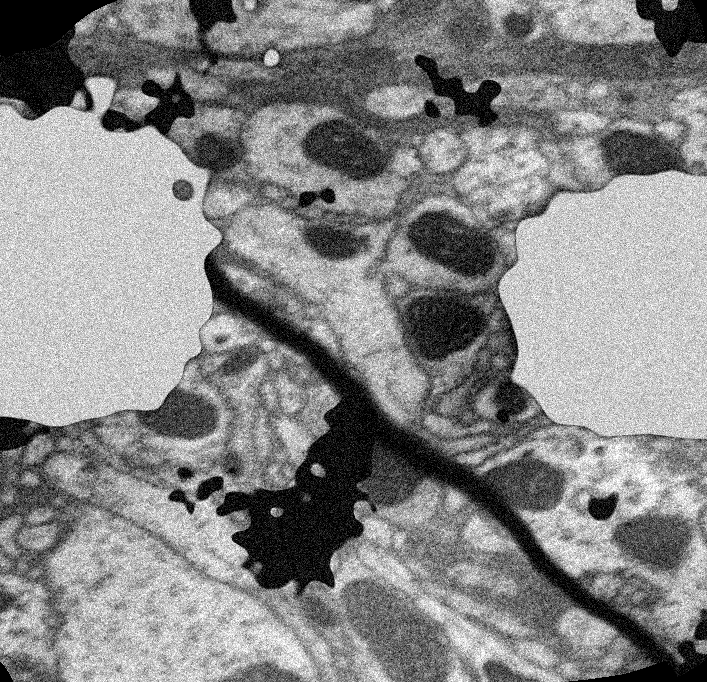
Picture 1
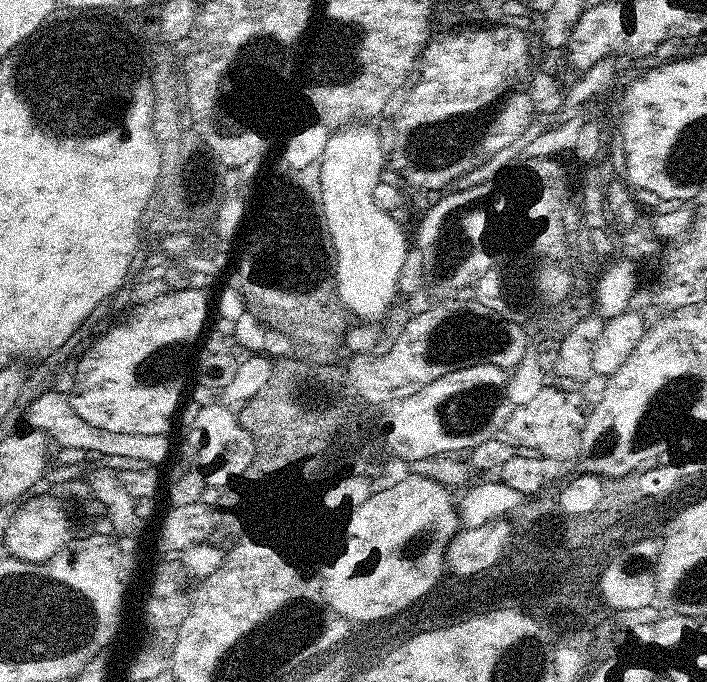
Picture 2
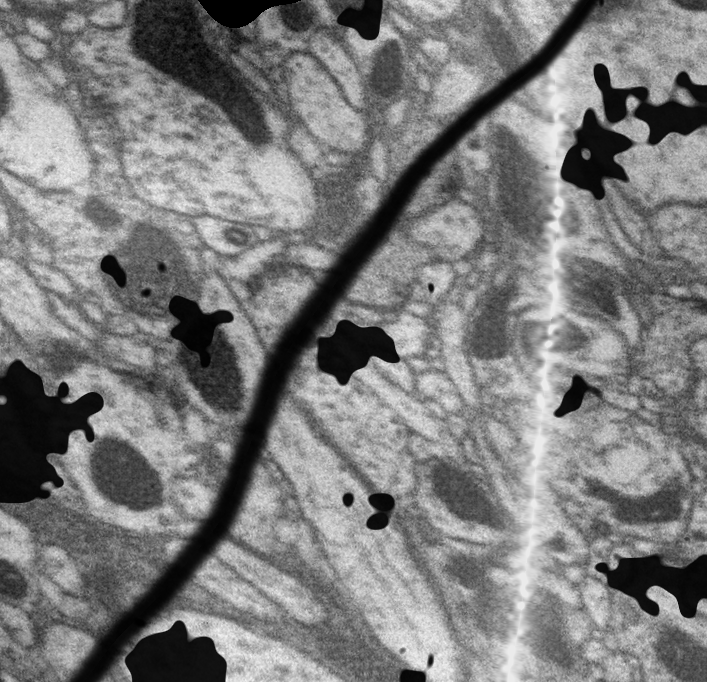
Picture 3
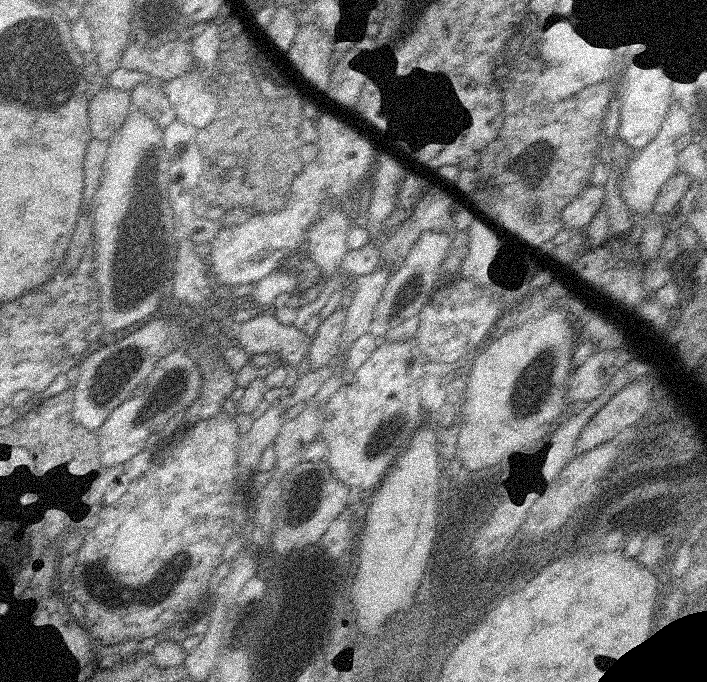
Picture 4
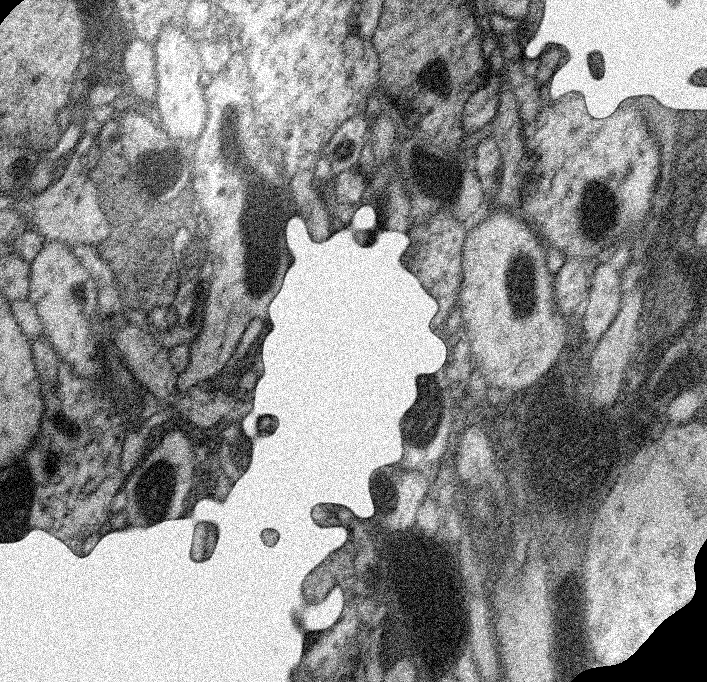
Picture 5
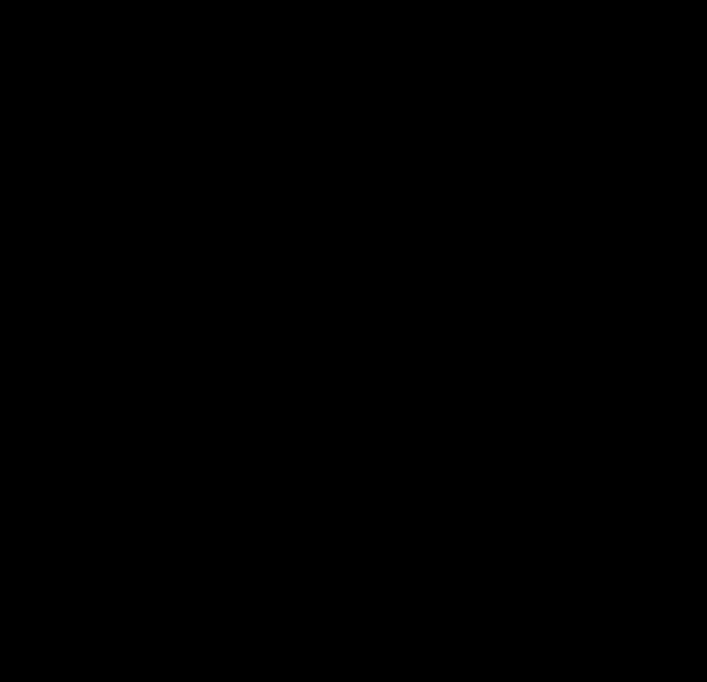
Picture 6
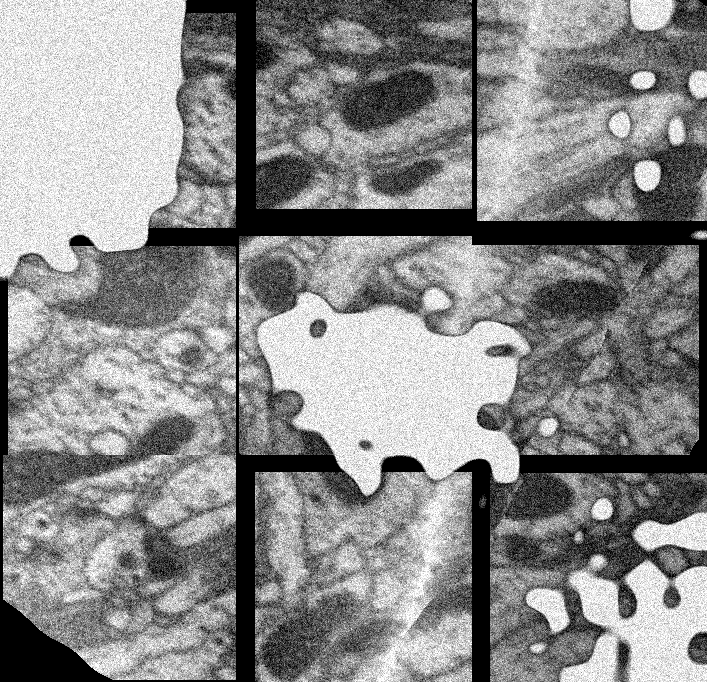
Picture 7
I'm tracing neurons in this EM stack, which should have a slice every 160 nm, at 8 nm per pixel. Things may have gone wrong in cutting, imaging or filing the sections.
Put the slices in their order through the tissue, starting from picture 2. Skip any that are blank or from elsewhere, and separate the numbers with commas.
2, 1, 7, 3, 4, 5

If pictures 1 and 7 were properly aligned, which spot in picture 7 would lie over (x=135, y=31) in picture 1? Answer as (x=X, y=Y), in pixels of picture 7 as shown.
(x=609, y=32)

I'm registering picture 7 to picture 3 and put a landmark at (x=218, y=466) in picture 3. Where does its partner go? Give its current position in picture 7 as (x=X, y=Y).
(x=303, y=124)

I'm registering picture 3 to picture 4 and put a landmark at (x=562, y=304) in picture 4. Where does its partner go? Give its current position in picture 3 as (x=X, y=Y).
(x=193, y=413)

